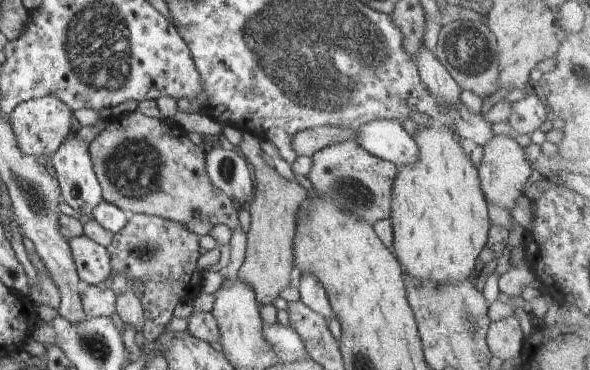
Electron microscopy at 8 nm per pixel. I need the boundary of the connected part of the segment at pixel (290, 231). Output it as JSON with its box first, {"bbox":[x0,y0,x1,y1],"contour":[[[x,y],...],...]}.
{"bbox":[238,131,310,307],"contour":[[[244,131],[238,146],[240,154],[252,167],[255,182],[255,194],[250,202],[251,228],[247,235],[246,258],[238,271],[238,280],[253,289],[259,307],[272,304],[289,287],[289,281],[295,274],[296,212],[310,194],[296,180],[288,181],[264,161],[261,141],[255,134]]]}

